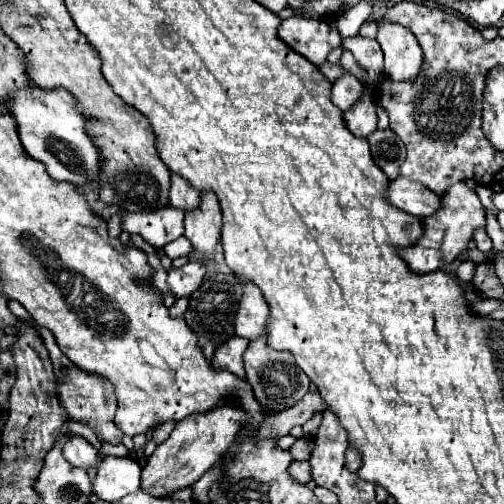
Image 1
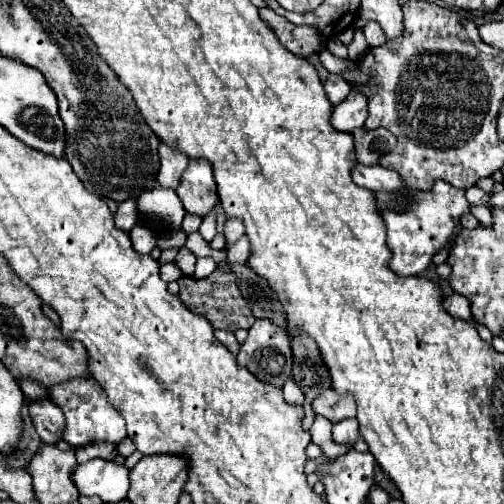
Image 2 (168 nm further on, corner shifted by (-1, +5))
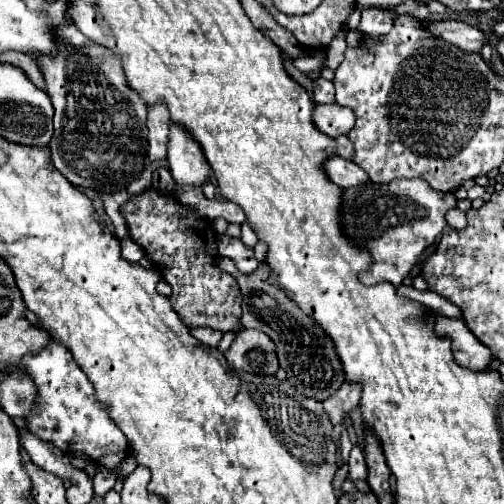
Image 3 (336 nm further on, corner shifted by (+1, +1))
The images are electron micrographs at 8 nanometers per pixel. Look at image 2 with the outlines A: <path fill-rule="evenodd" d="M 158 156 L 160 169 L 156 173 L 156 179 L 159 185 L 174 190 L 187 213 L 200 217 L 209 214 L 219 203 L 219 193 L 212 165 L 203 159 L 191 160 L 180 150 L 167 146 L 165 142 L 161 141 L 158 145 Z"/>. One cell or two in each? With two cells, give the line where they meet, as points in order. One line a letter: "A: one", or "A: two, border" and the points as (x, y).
A: two, border (189, 159), (187, 166), (179, 176), (179, 183), (175, 191)

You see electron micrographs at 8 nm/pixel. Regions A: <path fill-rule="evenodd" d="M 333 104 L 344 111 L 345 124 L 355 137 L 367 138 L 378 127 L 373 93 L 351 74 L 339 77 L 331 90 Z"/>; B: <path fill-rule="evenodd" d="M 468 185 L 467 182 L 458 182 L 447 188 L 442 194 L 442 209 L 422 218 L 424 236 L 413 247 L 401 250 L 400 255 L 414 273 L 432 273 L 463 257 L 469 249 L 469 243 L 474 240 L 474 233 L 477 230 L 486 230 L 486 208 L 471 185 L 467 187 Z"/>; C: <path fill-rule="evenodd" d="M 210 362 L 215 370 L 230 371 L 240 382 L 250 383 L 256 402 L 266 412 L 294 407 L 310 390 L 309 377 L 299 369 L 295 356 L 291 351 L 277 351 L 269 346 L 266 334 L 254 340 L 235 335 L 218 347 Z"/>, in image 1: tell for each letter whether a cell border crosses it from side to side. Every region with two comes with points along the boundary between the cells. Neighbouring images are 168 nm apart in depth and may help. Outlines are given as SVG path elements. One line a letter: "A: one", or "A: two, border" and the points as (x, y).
A: two, border (368, 90), (353, 106), (344, 112)
B: one
C: two, border (250, 340), (249, 345), (242, 354), (245, 367), (245, 382)

